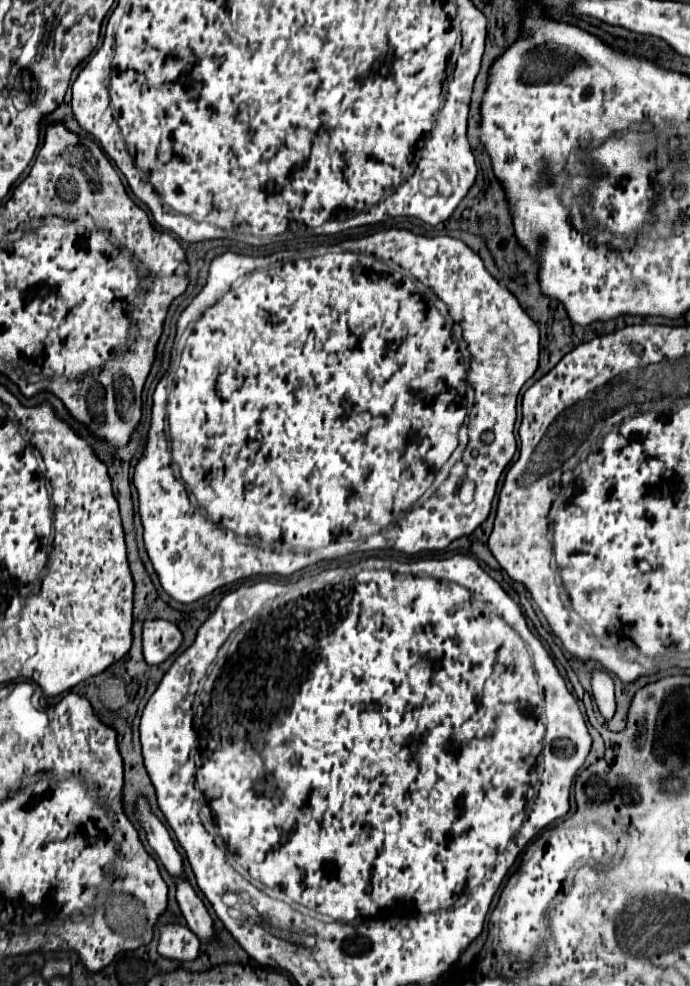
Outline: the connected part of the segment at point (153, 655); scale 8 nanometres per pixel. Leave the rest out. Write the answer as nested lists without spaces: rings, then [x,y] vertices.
[[[144,622],[144,660],[148,664],[162,664],[182,646],[182,640],[184,636],[174,622]]]

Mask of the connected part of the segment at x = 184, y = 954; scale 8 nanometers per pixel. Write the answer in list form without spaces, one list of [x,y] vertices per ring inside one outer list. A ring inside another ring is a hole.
[[[168,924],[160,928],[160,944],[158,954],[168,960],[190,962],[198,958],[200,942],[192,930],[180,924]]]

